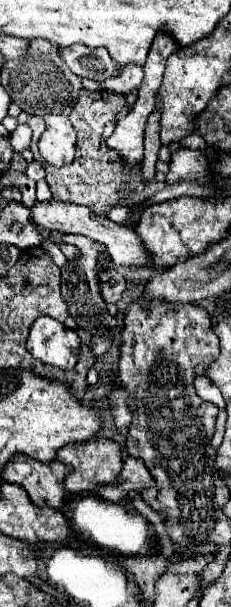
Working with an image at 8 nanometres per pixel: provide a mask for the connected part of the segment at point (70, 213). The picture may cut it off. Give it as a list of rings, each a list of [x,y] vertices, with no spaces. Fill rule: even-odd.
[[[56,200],[36,202],[32,206],[32,218],[34,218],[34,222],[40,228],[44,228],[48,232],[82,234],[82,236],[88,236],[88,238],[104,244],[110,250],[110,258],[112,258],[114,264],[120,264],[120,266],[138,266],[138,268],[152,268],[154,266],[152,264],[152,258],[150,258],[150,252],[144,248],[144,244],[142,244],[142,240],[140,240],[140,236],[136,234],[134,228],[122,226],[122,224],[114,224],[108,218],[94,214],[86,206],[76,206],[76,204],[56,202]]]

